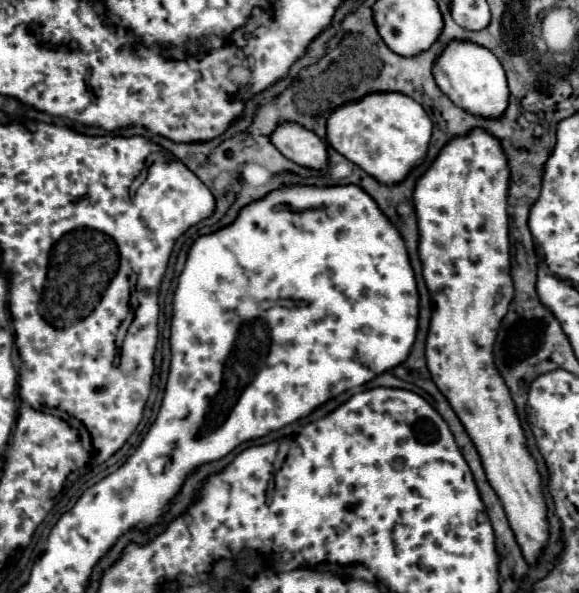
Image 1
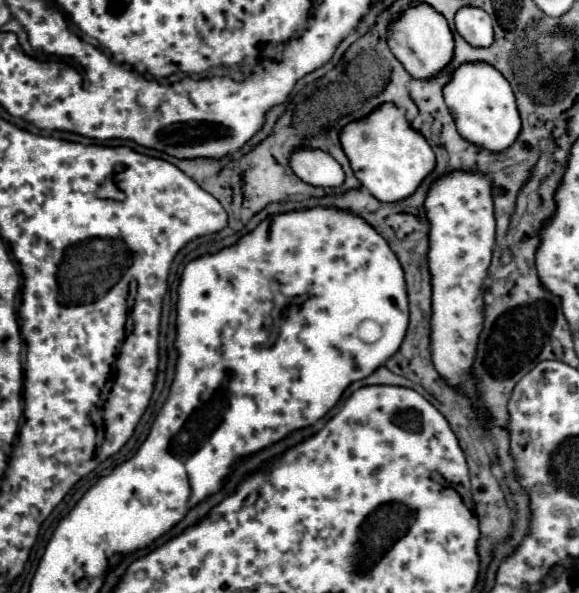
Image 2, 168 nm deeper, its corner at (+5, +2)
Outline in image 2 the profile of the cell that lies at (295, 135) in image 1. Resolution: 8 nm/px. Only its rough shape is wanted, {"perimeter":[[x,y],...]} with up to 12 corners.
{"perimeter":[[298,150],[290,164],[316,188],[340,188],[342,166],[322,150]]}

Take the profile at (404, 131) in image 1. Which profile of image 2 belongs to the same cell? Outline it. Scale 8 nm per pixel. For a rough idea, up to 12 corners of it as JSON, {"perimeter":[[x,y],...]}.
{"perimeter":[[382,104],[340,140],[380,202],[412,196],[436,168],[404,112]]}

